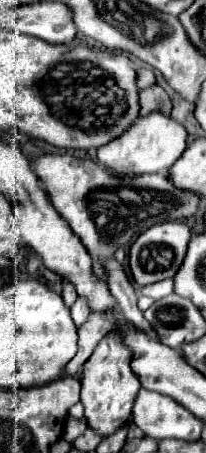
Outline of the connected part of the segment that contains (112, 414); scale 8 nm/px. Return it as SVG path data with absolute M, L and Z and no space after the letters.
M111 331L97 343L97 349L83 365L81 403L85 405L85 417L89 421L89 427L93 427L95 433L101 437L115 433L131 417L133 401L141 389L139 377L131 369L131 359L133 359L133 353L121 341L121 333Z

